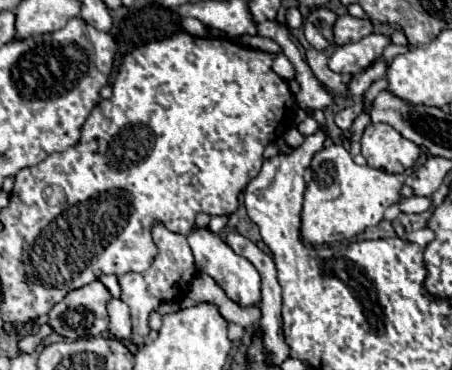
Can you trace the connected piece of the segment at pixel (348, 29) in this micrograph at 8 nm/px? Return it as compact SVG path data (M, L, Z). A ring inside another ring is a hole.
M339 16L335 26L333 26L333 44L343 46L349 42L357 42L363 36L371 34L373 26L369 20L357 20L353 16Z

